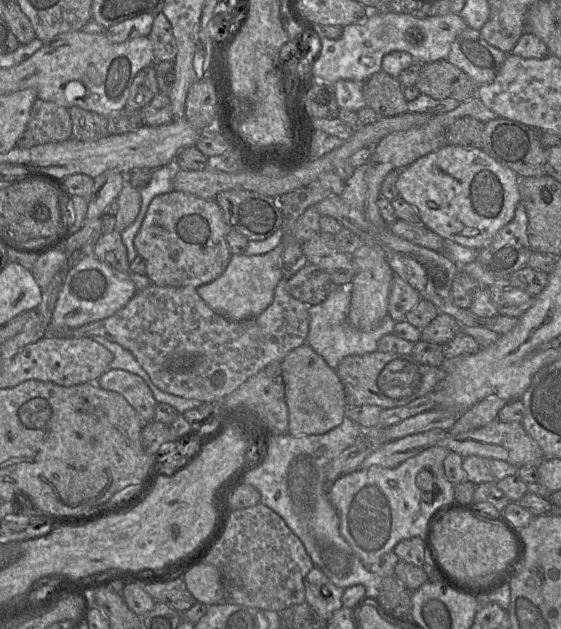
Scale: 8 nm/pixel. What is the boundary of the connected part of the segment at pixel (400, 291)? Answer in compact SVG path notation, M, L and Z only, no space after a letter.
M394 275L388 298L388 314L396 323L405 320L420 300L419 293L409 283Z

